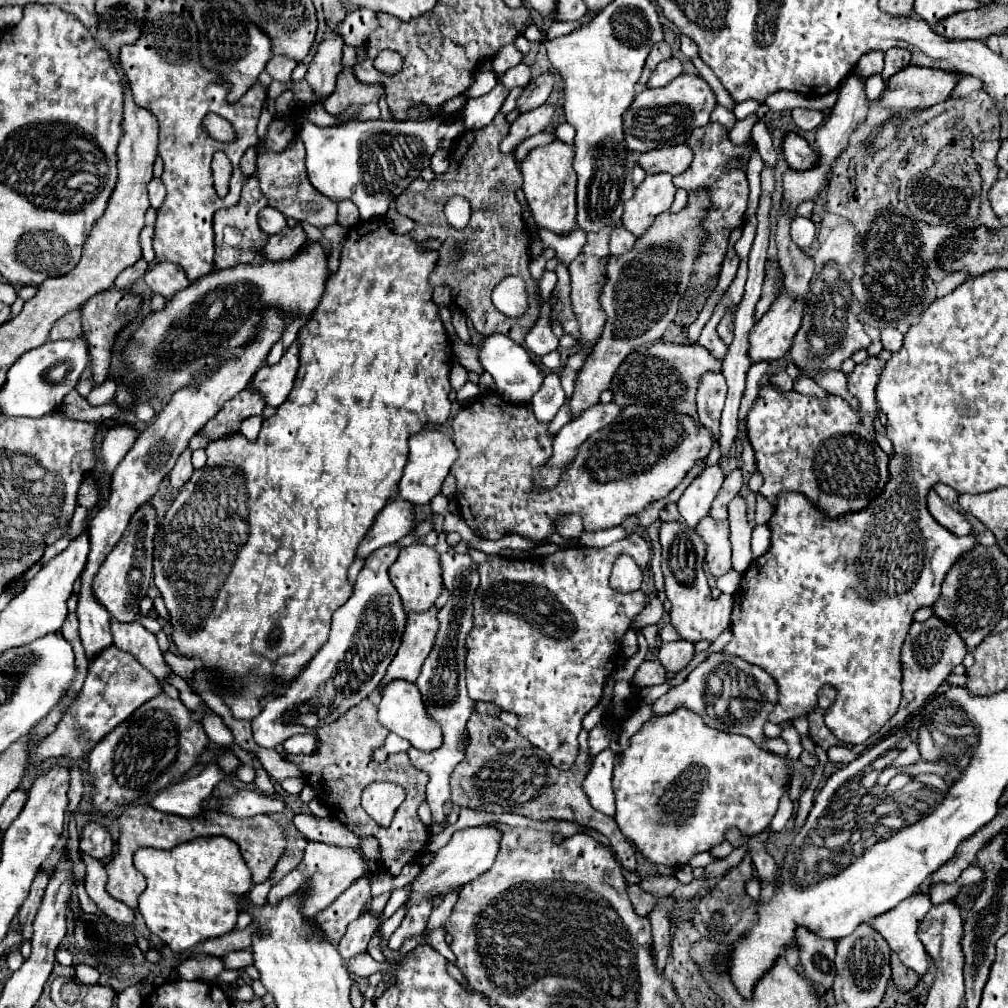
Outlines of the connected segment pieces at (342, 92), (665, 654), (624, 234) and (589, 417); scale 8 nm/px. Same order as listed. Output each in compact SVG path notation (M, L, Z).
M343 69L337 77L335 91L325 99L327 113L341 115L345 107L363 105L379 101L379 87L377 85L361 85L351 69Z
M671 641L671 643L663 643L657 649L657 659L661 661L661 665L667 671L681 671L689 665L689 661L693 659L693 643L685 643L685 641Z
M615 225L611 231L611 243L609 249L613 255L621 255L625 251L629 251L629 247L633 247L635 237L629 233L629 229L625 229L623 225Z
M595 403L589 409L585 409L579 417L575 417L571 423L567 423L553 441L553 457L547 463L545 469L541 469L535 475L535 483L541 487L553 487L559 481L561 471L565 465L577 455L577 447L595 431L609 425L617 415L621 413L621 407L617 403Z

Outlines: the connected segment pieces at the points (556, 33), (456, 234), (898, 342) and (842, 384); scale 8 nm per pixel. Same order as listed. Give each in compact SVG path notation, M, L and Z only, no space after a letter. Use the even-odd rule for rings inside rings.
M587 11L587 15L584 15L579 21L575 22L557 22L551 25L551 29L545 33L545 39L547 41L551 41L551 39L555 39L555 37L561 37L573 31L573 29L578 29L581 27L587 19L591 19L595 15L595 11Z
M497 113L497 117L479 131L465 131L449 157L449 169L441 175L435 175L433 181L415 179L397 199L395 207L405 217L413 219L417 227L411 235L417 241L423 239L439 239L443 245L439 249L439 261L431 275L431 285L449 285L453 303L469 315L475 329L483 335L501 333L523 345L533 319L537 319L539 303L535 299L535 281L529 275L529 229L523 221L523 209L515 197L515 191L521 189L521 161L517 161L515 151L501 153L499 143L509 135L509 121L505 113ZM461 195L471 203L471 221L465 229L455 229L447 223L443 215L445 203L453 197ZM453 249L459 249L461 255L453 257ZM509 277L523 277L527 283L529 307L521 317L505 317L491 303L491 293L495 285Z
M883 329L881 331L881 343L887 351L891 353L897 353L901 347L903 347L903 335L897 331L897 329Z
M827 371L825 375L819 375L819 379L815 379L817 385L821 385L827 392L839 395L848 400L853 398L847 389L847 375L843 371Z

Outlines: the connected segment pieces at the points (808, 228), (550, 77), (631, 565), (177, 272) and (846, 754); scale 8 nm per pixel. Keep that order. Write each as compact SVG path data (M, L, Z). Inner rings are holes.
M797 215L797 219L791 221L791 239L793 243L797 243L799 247L809 247L815 241L817 235L817 227L811 219Z
M545 71L541 73L537 79L533 79L525 91L521 93L521 97L517 99L517 109L523 113L523 111L529 111L529 109L535 109L539 107L541 103L545 103L551 95L551 91L555 89L555 75Z
M627 555L617 557L617 563L613 565L613 571L611 571L611 587L627 593L627 591L639 589L641 581L643 581L643 573L637 567L637 563Z
M157 263L153 269L149 269L145 273L145 283L159 295L163 297L171 297L175 291L185 289L189 285L189 279L185 275L185 271L181 271L181 267L177 267L175 263Z
M831 747L827 755L829 755L829 761L835 761L835 763L851 763L857 757L849 747Z

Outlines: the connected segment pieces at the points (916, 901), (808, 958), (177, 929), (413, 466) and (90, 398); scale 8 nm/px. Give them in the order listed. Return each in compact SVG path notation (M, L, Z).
M917 891L917 893L913 893L909 899L901 901L899 907L895 907L893 911L887 911L885 915L877 915L877 917L871 919L871 923L869 923L869 925L889 943L891 951L895 951L895 953L899 955L899 959L901 959L907 967L911 967L913 971L917 971L919 975L925 975L927 965L929 965L929 957L927 957L927 951L925 951L923 943L921 943L919 937L917 937L917 929L919 929L923 917L929 913L931 907L933 907L931 897L929 897L927 893Z
M805 927L795 929L795 943L799 947L799 959L803 973L823 987L833 987L835 979L835 941L823 939Z
M201 837L189 843L181 843L169 851L139 849L135 853L135 867L147 879L147 889L139 895L139 911L147 923L147 929L175 953L191 951L195 945L207 939L233 931L239 915L235 895L243 895L251 889L251 873L241 859L239 847L227 837Z
M421 431L409 439L409 459L399 481L399 497L409 501L411 505L425 505L429 503L443 485L443 479L449 475L453 461L457 459L457 449L447 435L441 431Z
M107 378L99 386L94 386L92 391L86 397L88 403L92 406L100 406L113 400L117 385L112 378Z

